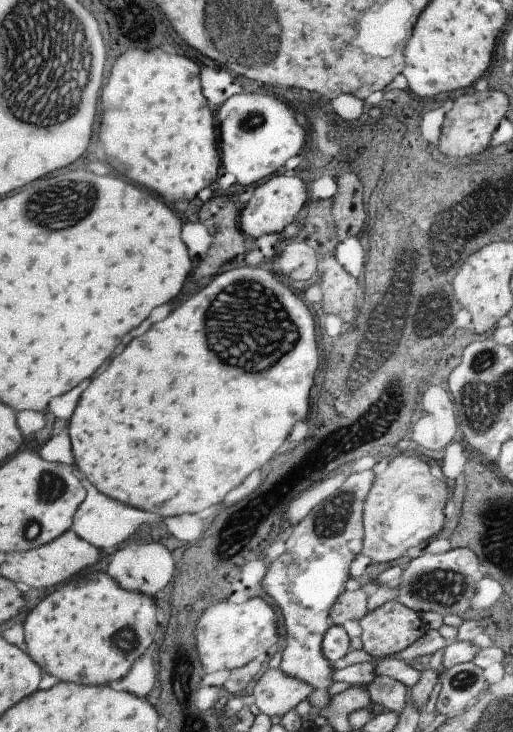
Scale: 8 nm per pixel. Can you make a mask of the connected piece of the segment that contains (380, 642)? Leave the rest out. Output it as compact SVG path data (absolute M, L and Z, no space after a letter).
M386 600L386 604L377 608L375 612L368 614L360 621L363 628L364 650L374 658L388 658L413 646L419 638L429 632L427 624L421 620L421 614L399 604L396 600Z

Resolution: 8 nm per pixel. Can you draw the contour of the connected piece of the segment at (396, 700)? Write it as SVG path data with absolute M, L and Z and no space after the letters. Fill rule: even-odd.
M376 676L367 686L370 699L376 701L381 707L399 714L405 709L409 700L408 687L387 676Z

